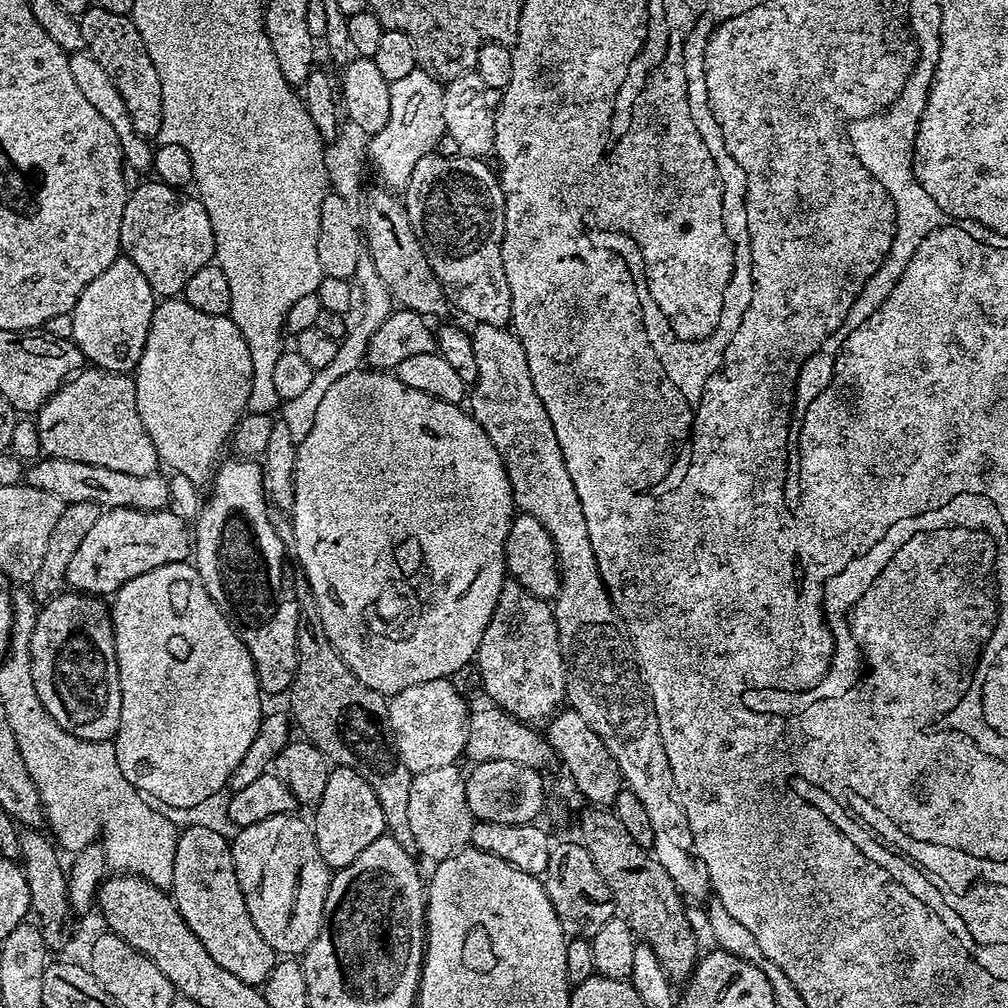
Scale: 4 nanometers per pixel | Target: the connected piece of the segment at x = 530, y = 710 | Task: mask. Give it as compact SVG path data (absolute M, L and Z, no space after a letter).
M505 583L498 598L498 606L494 606L494 614L482 634L482 642L476 652L474 664L475 667L480 667L480 680L484 683L484 692L492 699L489 701L521 722L534 722L532 720L540 719L543 721L565 703L564 659L558 642L556 613L551 603L530 594L521 584Z

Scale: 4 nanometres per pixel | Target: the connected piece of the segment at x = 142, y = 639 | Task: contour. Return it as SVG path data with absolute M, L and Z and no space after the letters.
M191 563L167 564L166 566L158 566L146 574L138 574L138 578L130 578L130 582L126 582L116 591L113 600L110 604L110 611L112 629L116 639L118 678L122 690L122 718L120 719L120 729L114 737L118 766L122 766L122 774L126 774L126 782L133 784L137 792L151 798L157 805L163 806L165 809L196 808L199 804L206 803L211 796L218 795L222 790L225 791L228 779L232 777L232 772L242 762L246 752L250 750L250 744L254 742L260 729L262 693L256 667L250 658L250 650L246 650L246 646L239 634L236 633L232 621L216 605L214 598L210 598L202 578Z

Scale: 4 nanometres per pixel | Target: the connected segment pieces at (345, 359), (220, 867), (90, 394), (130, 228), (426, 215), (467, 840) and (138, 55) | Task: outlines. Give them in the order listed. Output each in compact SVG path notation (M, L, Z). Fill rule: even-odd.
M371 258L360 259L354 280L358 288L358 283L360 283L360 288L364 291L364 317L361 318L360 324L353 323L348 335L339 341L340 349L338 354L334 354L334 362L330 362L330 366L319 369L318 374L313 375L310 386L306 386L306 390L302 390L302 394L298 394L298 398L289 400L283 405L282 418L286 422L286 427L290 429L290 438L294 438L298 442L304 440L306 434L310 434L310 426L314 426L314 414L318 410L318 405L322 402L326 390L330 390L330 386L334 386L334 382L338 382L338 378L357 371L365 363L370 338L394 310L392 296L384 289L382 278L378 276L378 270L374 268Z
M196 824L185 832L183 829L177 835L170 895L198 942L206 946L206 954L210 954L222 970L230 970L234 978L242 978L247 984L263 985L270 970L274 970L278 953L262 934L258 934L258 926L254 926L250 910L246 910L246 898L242 898L238 886L232 845L227 835L224 837L204 824Z
M85 367L60 389L58 400L68 405L53 420L39 421L40 451L45 457L106 466L106 470L134 476L157 471L156 447L136 409L136 382L131 375Z
M151 183L133 187L128 193L126 210L122 210L120 247L123 255L130 257L134 266L146 274L146 282L150 282L157 297L176 298L183 293L186 282L202 270L202 266L213 263L216 254L214 230L210 226L210 214L206 214L202 202L195 195L187 196L187 191L172 188L169 184Z
M452 154L423 156L410 174L406 189L406 207L410 226L416 240L422 246L434 274L448 294L448 299L456 304L476 324L489 324L499 328L512 323L512 299L510 286L502 266L500 243L504 241L504 191L499 175L487 168L483 159Z
M451 764L442 766L441 769L428 770L415 773L410 788L409 823L413 831L416 849L419 855L424 855L431 862L439 862L452 856L471 843L472 828L475 824L475 817L469 810L469 803L466 802L465 773L459 770L460 766Z
M92 6L79 17L82 38L87 51L110 74L110 82L118 86L118 94L122 94L122 102L126 102L126 110L130 122L143 136L159 137L162 130L162 82L158 82L158 70L154 70L154 62L150 62L150 54L146 54L146 42L142 42L142 34L138 34L136 23L131 15L110 14L110 10Z

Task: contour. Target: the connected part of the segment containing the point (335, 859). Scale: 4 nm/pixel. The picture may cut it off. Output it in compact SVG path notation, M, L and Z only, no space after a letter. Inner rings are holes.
M336 766L329 771L326 790L319 804L315 805L314 812L318 850L332 870L345 868L350 862L354 862L354 858L358 858L358 854L362 854L362 850L366 850L370 842L374 842L386 832L382 806L378 806L374 790L370 790L366 778L354 774L354 770L349 768Z

